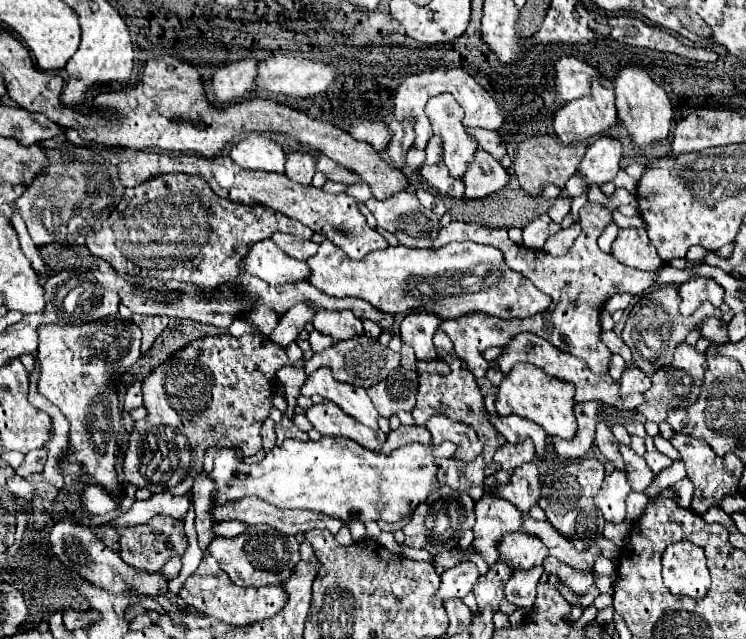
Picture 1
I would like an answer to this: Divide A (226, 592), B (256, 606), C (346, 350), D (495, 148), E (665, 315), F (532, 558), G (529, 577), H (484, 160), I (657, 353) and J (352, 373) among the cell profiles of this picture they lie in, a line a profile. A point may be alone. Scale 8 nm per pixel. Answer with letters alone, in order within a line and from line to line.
A B
C J
D
E I
F
G
H

